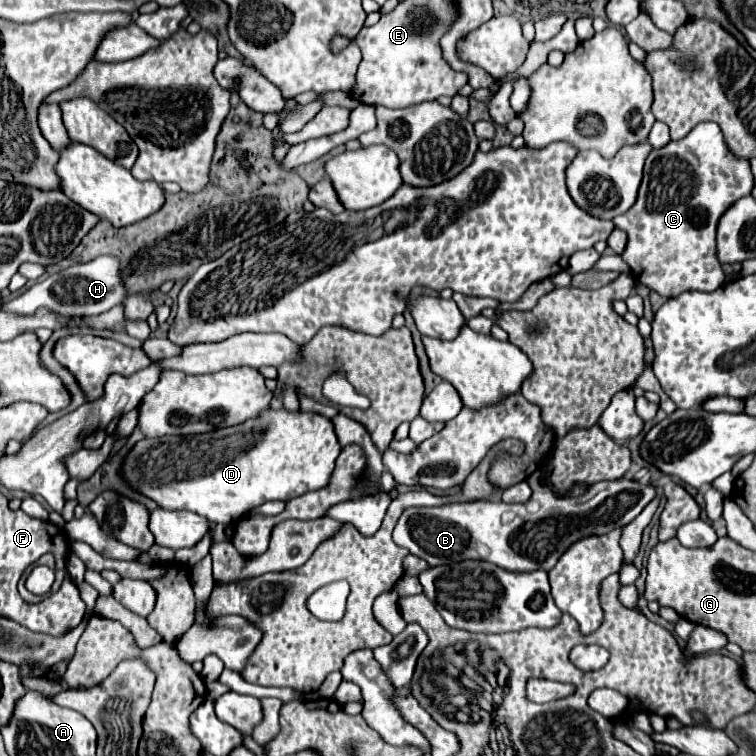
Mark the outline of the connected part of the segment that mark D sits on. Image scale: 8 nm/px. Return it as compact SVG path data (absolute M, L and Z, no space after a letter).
M268 409L256 419L248 419L234 427L224 427L212 433L186 437L144 437L124 457L120 475L136 493L152 499L162 509L190 509L202 513L210 523L232 525L244 513L264 501L290 501L308 491L328 485L334 461L340 455L340 445L330 419L318 413L290 413L286 409Z

